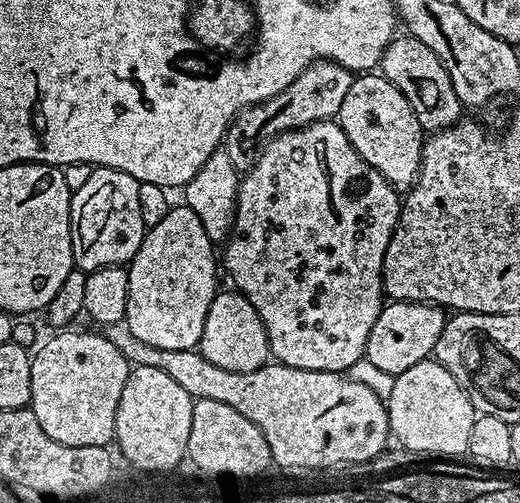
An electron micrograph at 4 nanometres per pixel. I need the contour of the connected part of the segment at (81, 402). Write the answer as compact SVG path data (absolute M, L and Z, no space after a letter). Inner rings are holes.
M57 331L35 349L30 366L30 407L42 430L62 446L108 446L116 438L118 398L122 398L130 365L122 350L99 331L72 331Z

